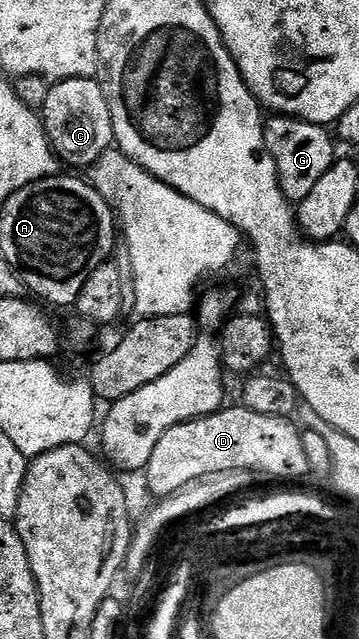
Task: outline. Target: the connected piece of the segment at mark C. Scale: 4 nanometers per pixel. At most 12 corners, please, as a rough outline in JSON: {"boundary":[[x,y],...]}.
{"boundary":[[98,79],[51,84],[41,113],[64,165],[90,169],[115,131]]}

